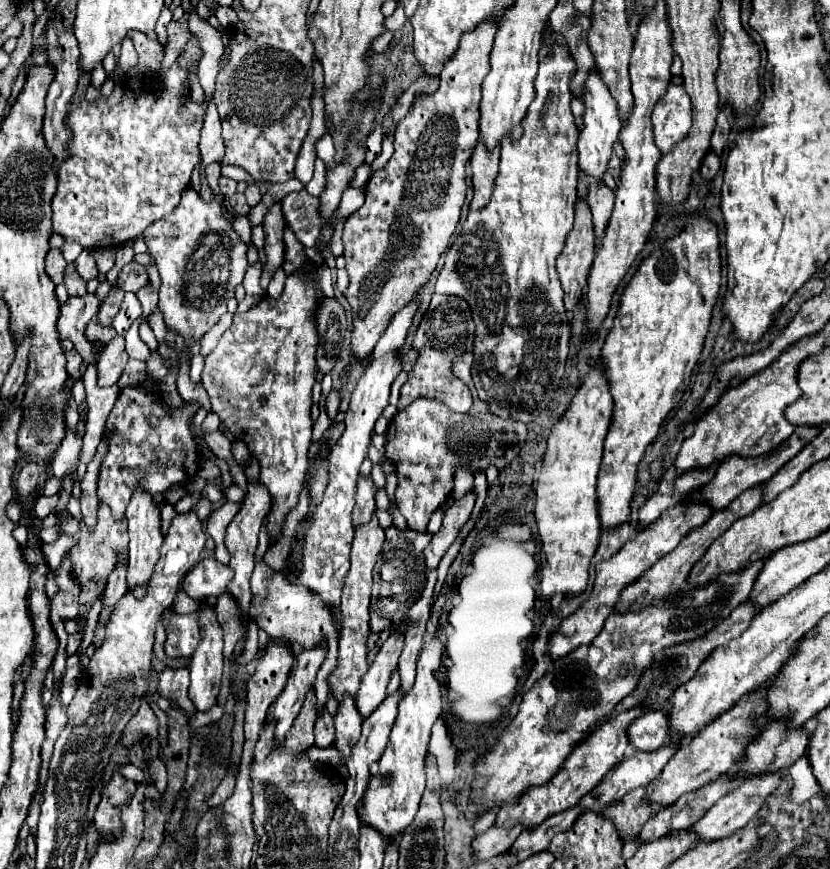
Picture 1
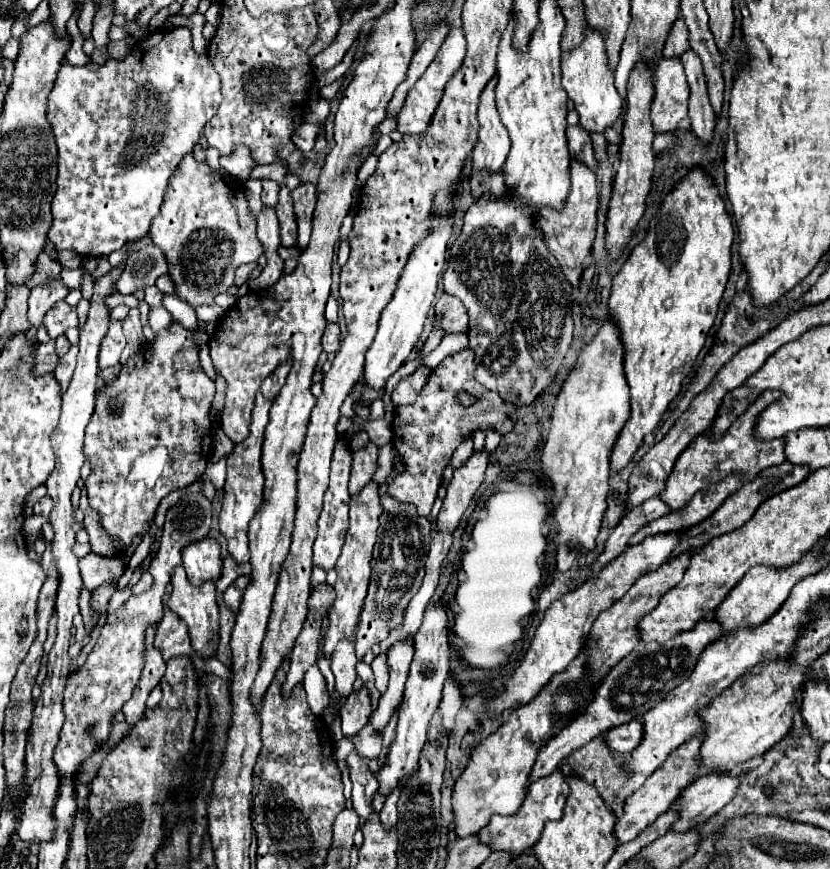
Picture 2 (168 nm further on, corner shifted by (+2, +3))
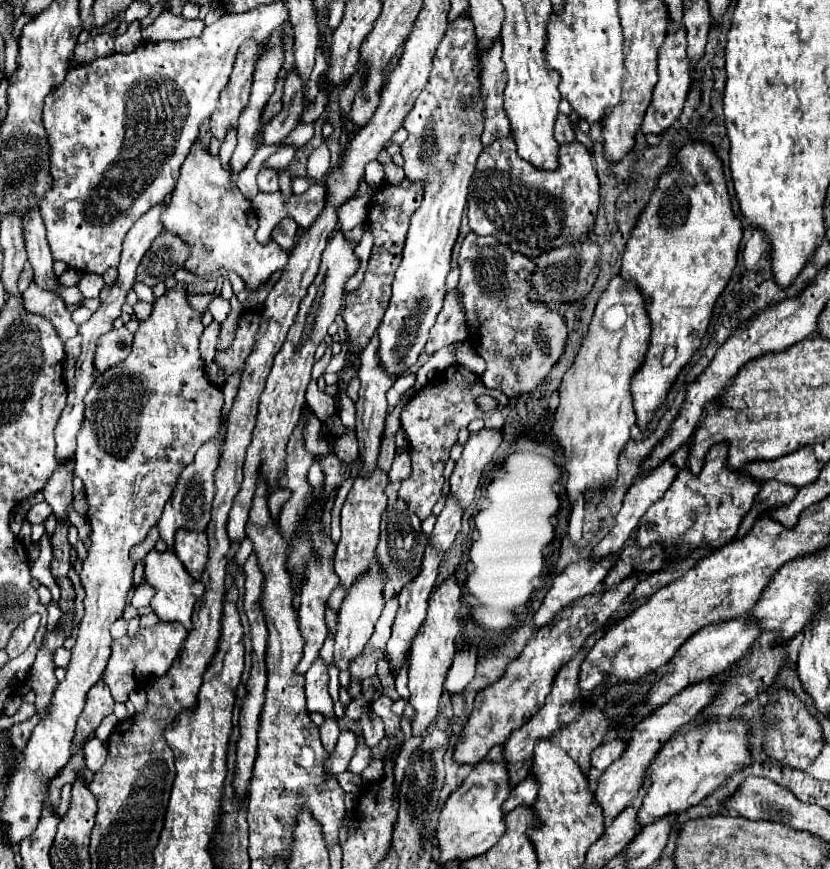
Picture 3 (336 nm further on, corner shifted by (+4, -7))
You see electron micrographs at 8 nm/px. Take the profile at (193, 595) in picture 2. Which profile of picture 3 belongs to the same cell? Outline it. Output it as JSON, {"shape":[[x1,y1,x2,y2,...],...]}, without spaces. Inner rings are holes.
{"shape":[[149,551,145,557,145,579,149,585,153,585,157,589,155,597,151,599,151,607,157,613,157,617,165,623,181,623,185,629,191,629,191,615,193,615,193,607,195,603,203,597,205,593,205,585,201,581,193,581,187,573,185,567,181,565,181,561,177,561,175,553,169,551]]}

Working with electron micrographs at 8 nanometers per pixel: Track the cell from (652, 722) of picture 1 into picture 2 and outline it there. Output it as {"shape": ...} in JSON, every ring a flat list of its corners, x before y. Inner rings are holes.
{"shape":[[633,719,631,723,625,723,625,725,619,725,619,727,611,729,607,733,605,741,607,741,611,751,627,755,639,745,641,737,643,737,643,725,641,725,641,721]]}

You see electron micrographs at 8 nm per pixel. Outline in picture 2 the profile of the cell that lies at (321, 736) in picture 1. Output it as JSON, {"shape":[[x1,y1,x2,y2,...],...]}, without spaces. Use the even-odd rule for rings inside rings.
{"shape":[[317,665,307,669,307,675,303,679,303,687,305,687,307,703,309,703,311,711,315,715,321,715,323,709,327,707,327,703,329,703,329,691,327,691,327,685,325,685,325,677,321,675]]}

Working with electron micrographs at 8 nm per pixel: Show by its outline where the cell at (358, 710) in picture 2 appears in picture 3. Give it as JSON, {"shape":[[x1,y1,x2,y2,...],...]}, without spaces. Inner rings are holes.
{"shape":[[341,731,339,735,339,741,337,741,337,747,335,751,331,753,331,757,325,761,325,767,329,769,331,775,337,775,337,773,343,773,353,757,357,749,357,737,353,731]]}

